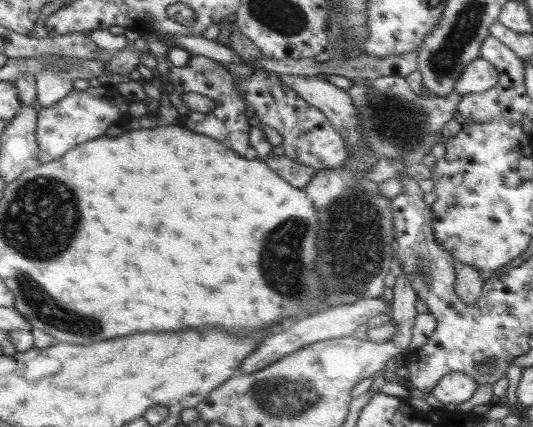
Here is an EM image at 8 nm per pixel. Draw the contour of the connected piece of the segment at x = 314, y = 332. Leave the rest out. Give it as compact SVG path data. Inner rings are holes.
M381 296L376 298L362 298L350 304L334 305L324 312L312 314L312 316L304 316L300 320L296 320L290 328L283 328L280 334L272 334L264 341L260 341L260 348L252 353L250 357L244 359L242 370L239 374L252 374L253 371L262 370L279 361L280 358L287 357L288 354L295 353L297 350L303 349L304 346L314 344L315 342L327 341L332 338L350 337L354 335L354 330L364 324L369 318L375 317L376 314L387 314L391 307L389 303L384 302Z

